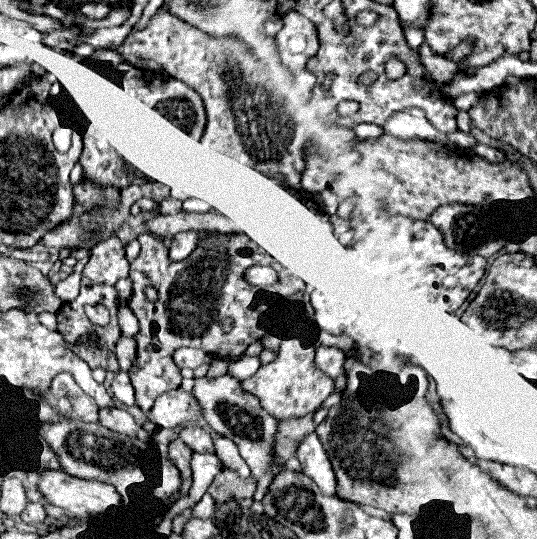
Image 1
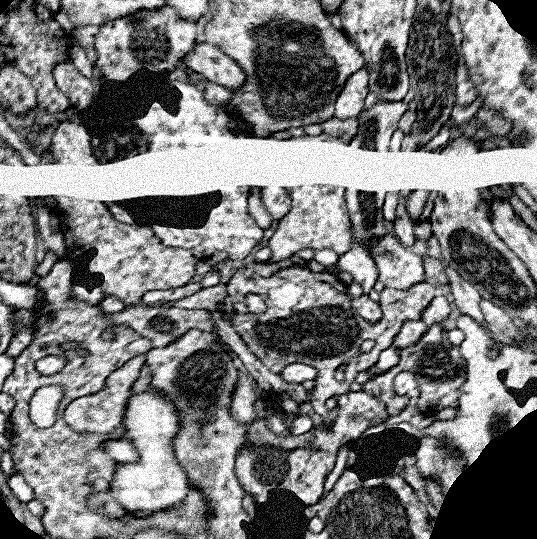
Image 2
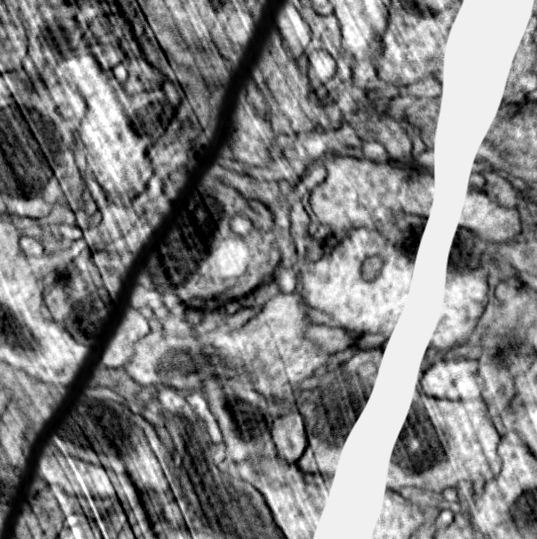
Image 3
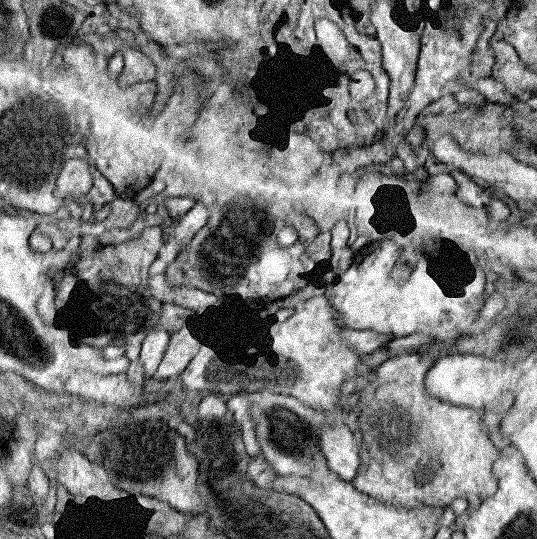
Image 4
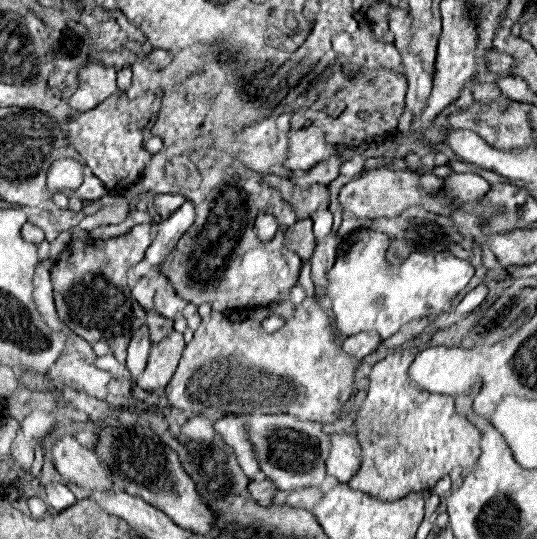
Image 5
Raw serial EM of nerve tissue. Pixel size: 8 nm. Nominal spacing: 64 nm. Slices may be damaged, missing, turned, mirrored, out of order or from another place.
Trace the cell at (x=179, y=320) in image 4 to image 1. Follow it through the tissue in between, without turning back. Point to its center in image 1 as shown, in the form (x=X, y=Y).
(x=127, y=351)

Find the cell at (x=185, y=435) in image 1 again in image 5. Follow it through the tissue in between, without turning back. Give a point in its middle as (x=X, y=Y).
(x=279, y=537)

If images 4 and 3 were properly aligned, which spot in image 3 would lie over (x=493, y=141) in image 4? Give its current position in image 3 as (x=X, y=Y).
(x=533, y=140)

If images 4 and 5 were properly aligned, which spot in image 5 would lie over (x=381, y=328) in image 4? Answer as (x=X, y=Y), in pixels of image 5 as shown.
(x=371, y=331)

